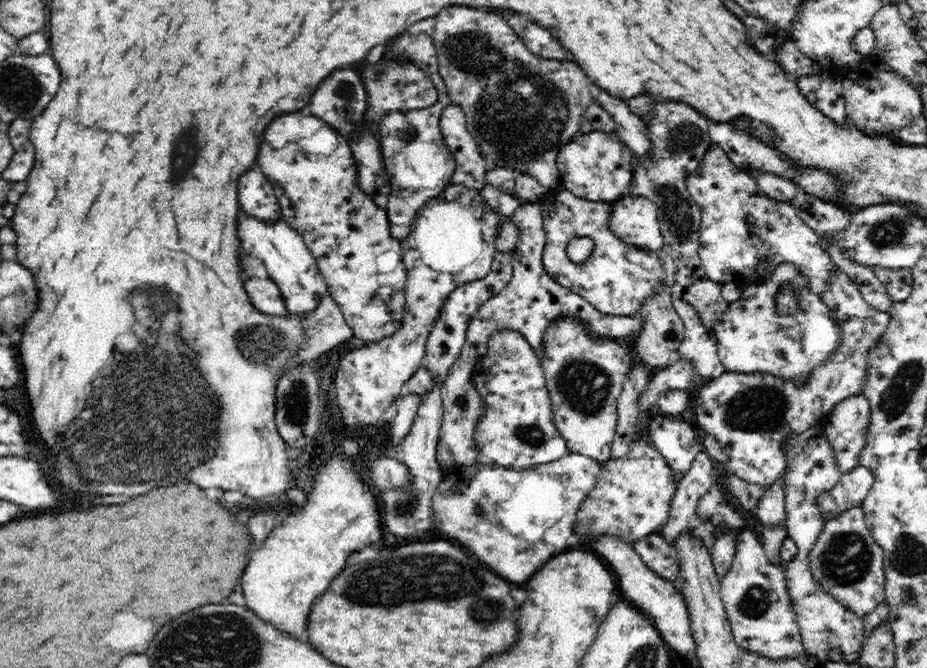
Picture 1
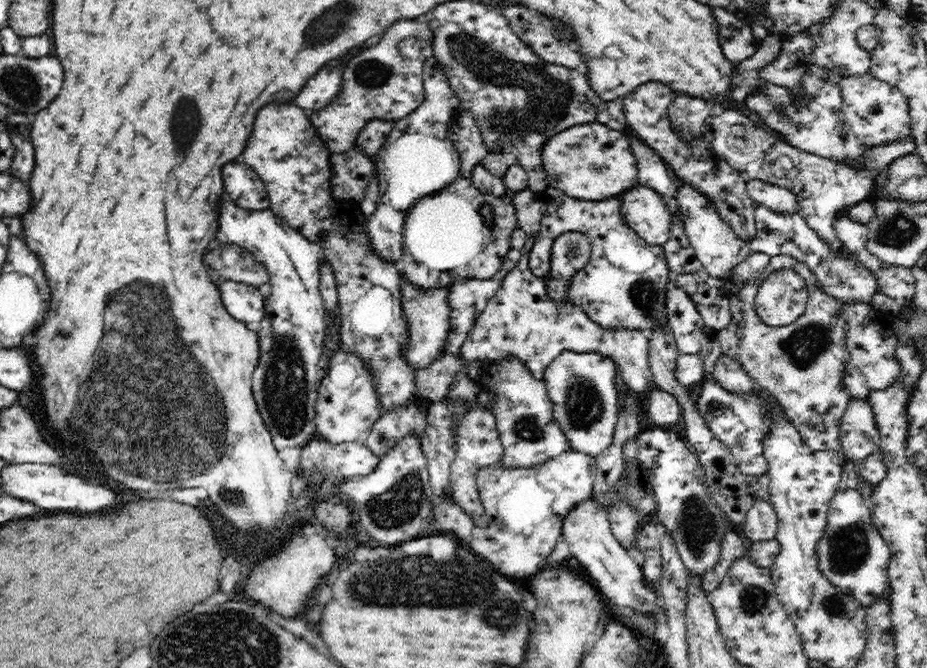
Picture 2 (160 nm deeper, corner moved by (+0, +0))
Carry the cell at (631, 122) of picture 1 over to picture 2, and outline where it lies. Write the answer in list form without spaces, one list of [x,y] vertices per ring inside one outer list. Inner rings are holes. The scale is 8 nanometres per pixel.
[[[627,127],[624,132],[630,139],[632,152],[637,160],[640,184],[660,193],[662,197],[674,199],[677,196],[677,181],[668,173],[666,163],[645,142],[629,134]]]

